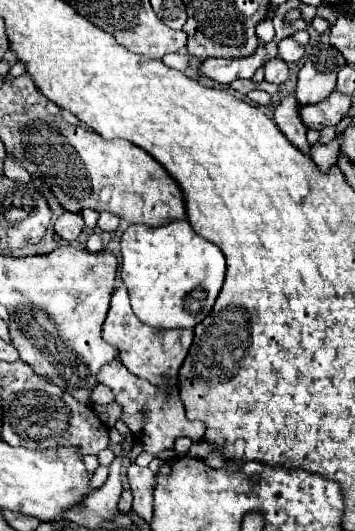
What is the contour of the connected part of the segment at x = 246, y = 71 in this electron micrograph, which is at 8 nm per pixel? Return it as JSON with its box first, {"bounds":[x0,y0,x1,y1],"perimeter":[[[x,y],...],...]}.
{"bounds":[198,43,264,85],"perimeter":[[[264,43],[256,49],[254,55],[242,59],[206,59],[198,67],[198,75],[204,75],[212,81],[230,85],[234,79],[250,79],[258,67],[264,63]]]}

